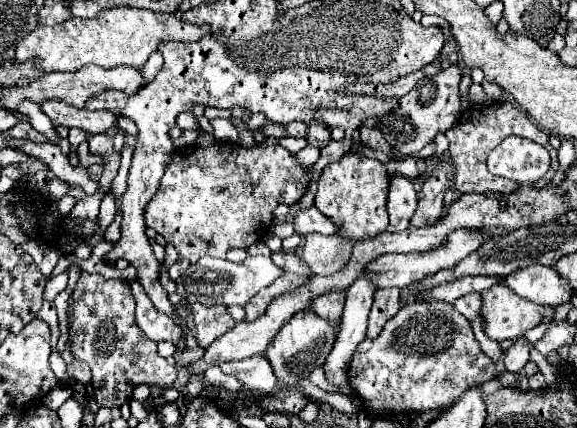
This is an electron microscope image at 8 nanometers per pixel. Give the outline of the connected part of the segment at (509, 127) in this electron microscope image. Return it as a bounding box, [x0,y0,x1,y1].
[445,101,559,193]

